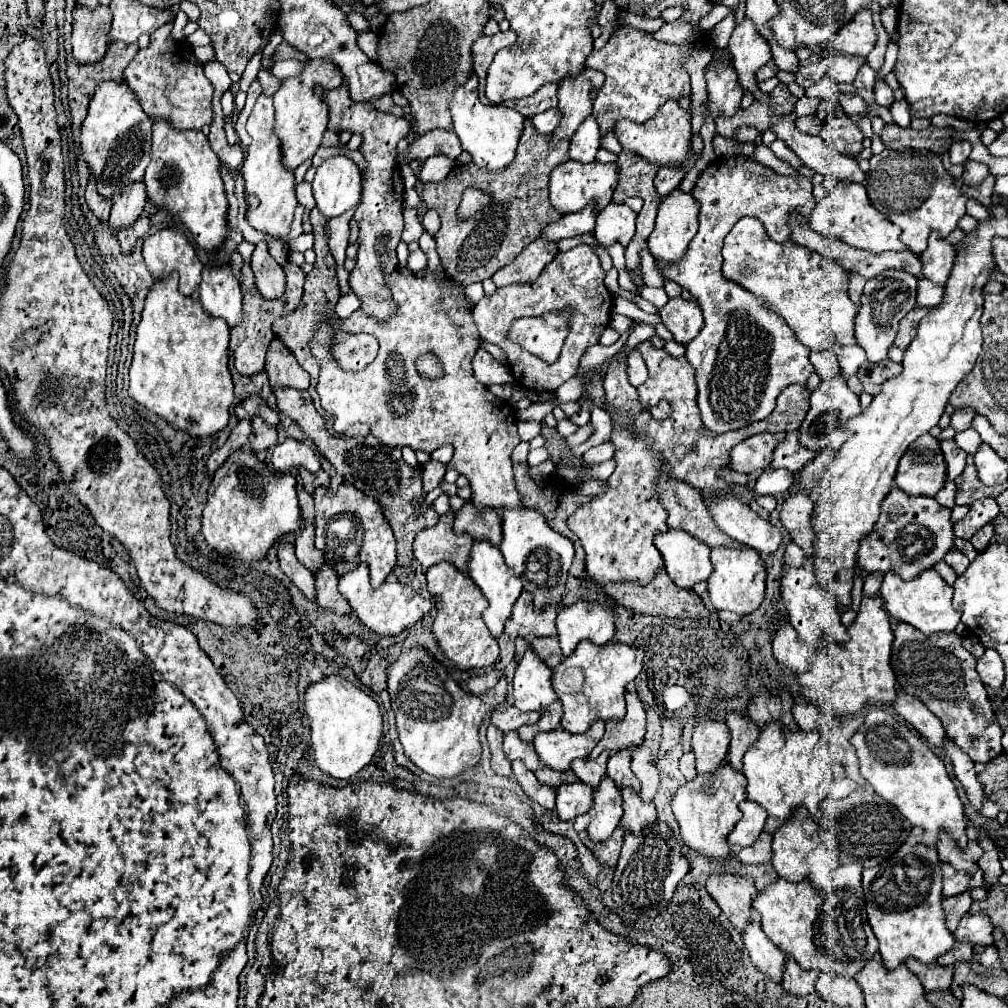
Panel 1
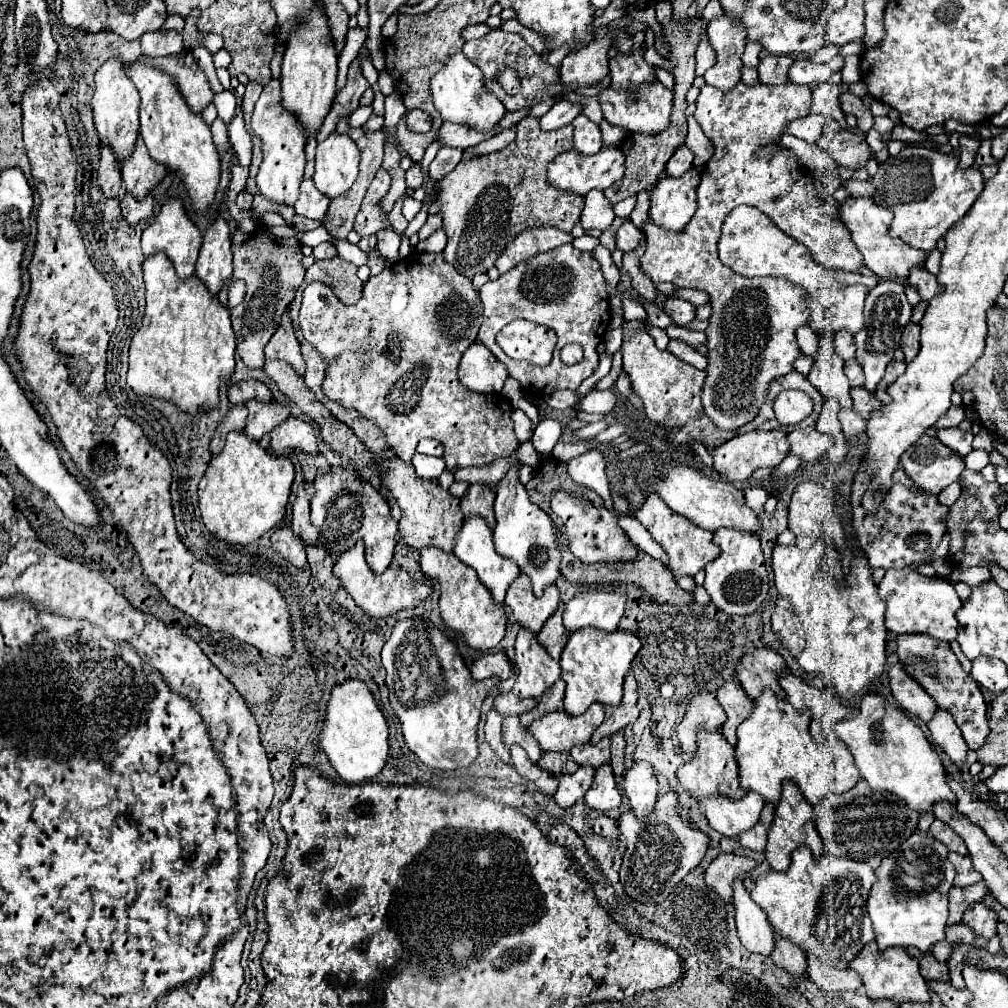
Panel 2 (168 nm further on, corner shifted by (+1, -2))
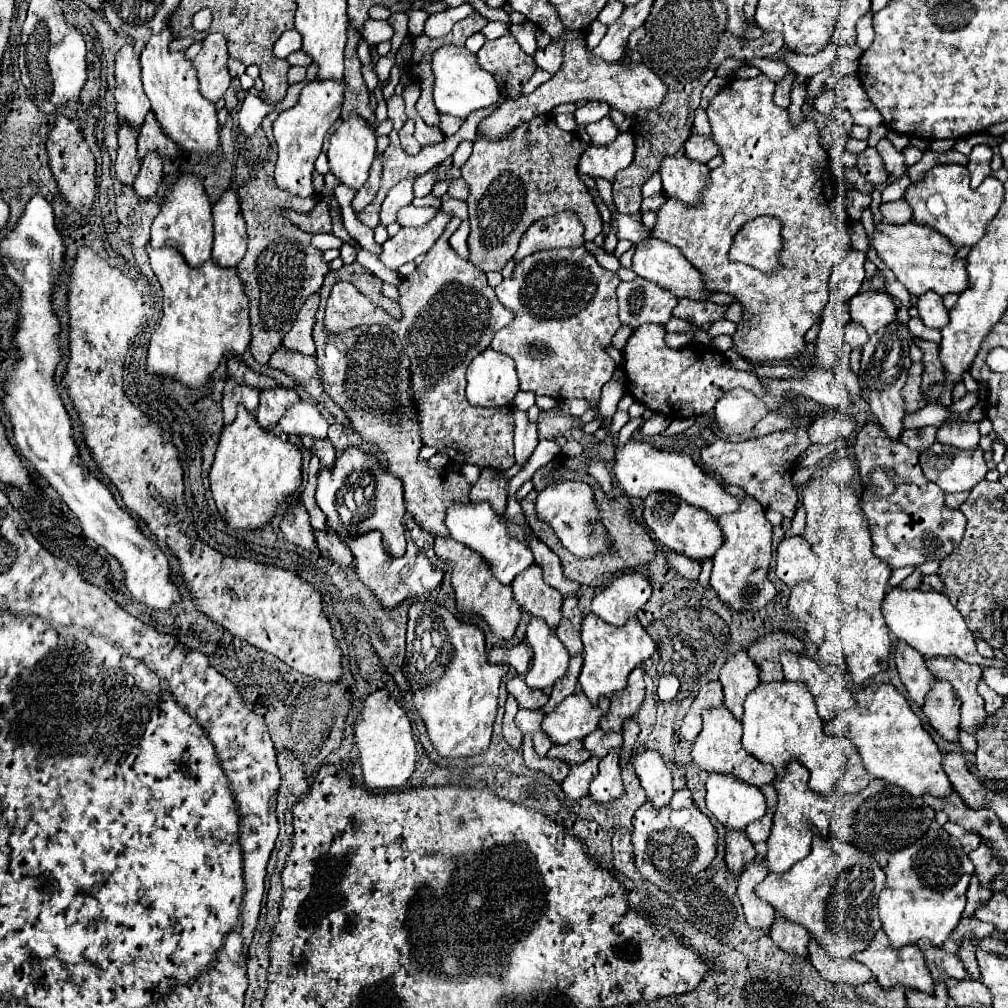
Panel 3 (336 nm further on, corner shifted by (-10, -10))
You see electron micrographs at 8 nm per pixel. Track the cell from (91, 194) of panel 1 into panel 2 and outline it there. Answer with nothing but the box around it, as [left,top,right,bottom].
[99,145,123,197]

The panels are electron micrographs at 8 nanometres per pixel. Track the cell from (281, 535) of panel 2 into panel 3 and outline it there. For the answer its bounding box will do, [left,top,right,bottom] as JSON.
[280,503,316,553]

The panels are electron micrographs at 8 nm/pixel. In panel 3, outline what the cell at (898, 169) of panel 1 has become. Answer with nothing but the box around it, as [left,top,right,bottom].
[904,163,1004,249]

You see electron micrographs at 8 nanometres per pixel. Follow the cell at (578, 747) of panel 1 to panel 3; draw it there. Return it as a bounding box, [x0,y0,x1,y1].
[542,693,610,745]

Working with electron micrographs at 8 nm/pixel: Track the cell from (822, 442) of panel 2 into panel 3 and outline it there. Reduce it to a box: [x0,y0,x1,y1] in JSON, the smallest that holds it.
[808,411,856,445]

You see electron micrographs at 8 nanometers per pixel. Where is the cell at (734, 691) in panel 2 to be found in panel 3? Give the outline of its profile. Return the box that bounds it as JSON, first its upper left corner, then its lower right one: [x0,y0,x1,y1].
[720,651,760,721]

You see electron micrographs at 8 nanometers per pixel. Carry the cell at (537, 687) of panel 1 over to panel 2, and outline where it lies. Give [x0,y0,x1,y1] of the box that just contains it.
[513,629,561,699]

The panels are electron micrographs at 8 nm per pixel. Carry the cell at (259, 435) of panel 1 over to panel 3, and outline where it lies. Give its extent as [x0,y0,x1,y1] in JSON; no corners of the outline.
[256,387,298,431]

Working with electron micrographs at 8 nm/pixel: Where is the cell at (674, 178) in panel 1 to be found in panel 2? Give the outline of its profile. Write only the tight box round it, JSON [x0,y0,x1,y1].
[667,145,693,175]

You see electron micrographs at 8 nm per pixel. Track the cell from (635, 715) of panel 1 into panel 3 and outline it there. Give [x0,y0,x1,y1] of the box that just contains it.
[600,669,644,733]

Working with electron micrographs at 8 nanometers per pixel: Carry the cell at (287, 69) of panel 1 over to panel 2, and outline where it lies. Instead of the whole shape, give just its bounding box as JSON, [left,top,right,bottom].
[251,79,305,205]

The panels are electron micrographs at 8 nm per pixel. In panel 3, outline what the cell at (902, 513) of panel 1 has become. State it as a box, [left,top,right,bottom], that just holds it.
[856,425,966,569]

